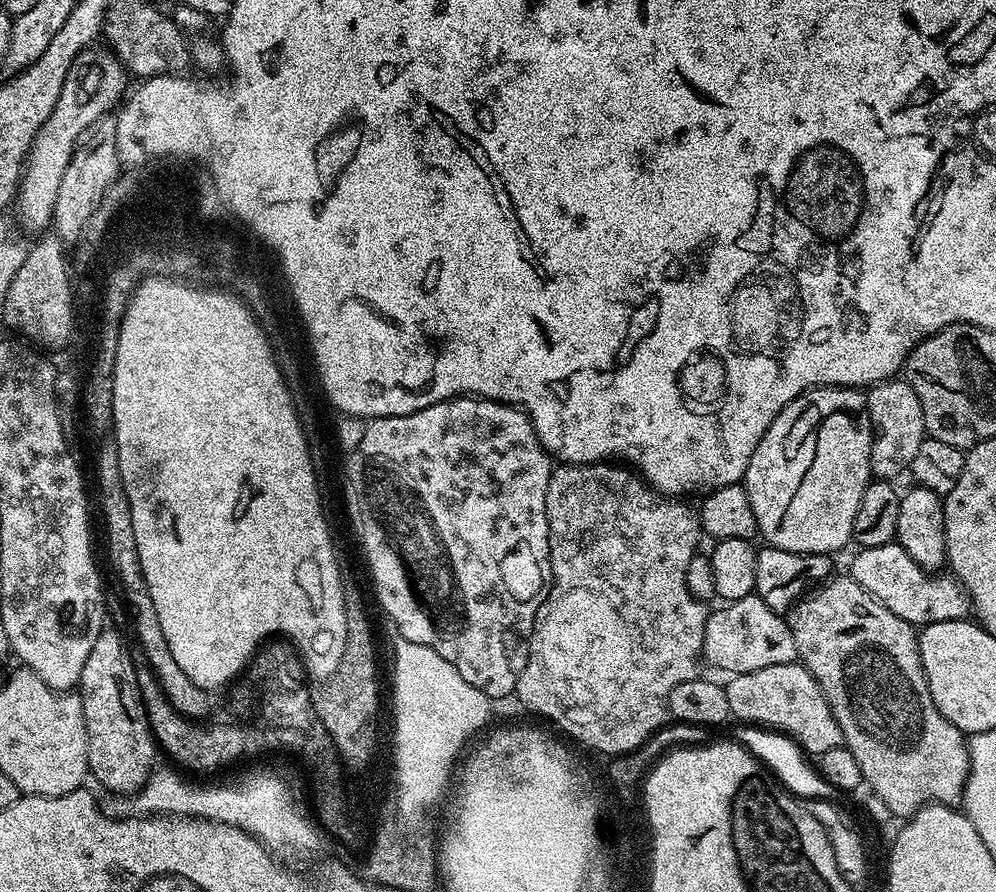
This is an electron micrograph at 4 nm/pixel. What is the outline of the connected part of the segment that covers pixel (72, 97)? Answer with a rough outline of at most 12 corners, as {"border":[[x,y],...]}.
{"border":[[111,51],[81,52],[22,165],[14,220],[51,225],[77,140],[129,91]]}

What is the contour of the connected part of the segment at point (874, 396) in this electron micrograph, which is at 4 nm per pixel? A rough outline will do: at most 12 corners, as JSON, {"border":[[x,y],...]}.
{"border":[[902,378],[865,393],[875,479],[911,467],[926,438]]}

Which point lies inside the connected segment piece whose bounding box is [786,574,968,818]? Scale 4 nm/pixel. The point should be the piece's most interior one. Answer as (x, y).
(866, 661)

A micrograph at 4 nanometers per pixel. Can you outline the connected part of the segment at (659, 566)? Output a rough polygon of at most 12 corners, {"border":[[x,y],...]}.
{"border":[[553,467],[515,699],[614,757],[701,675],[700,518]]}

